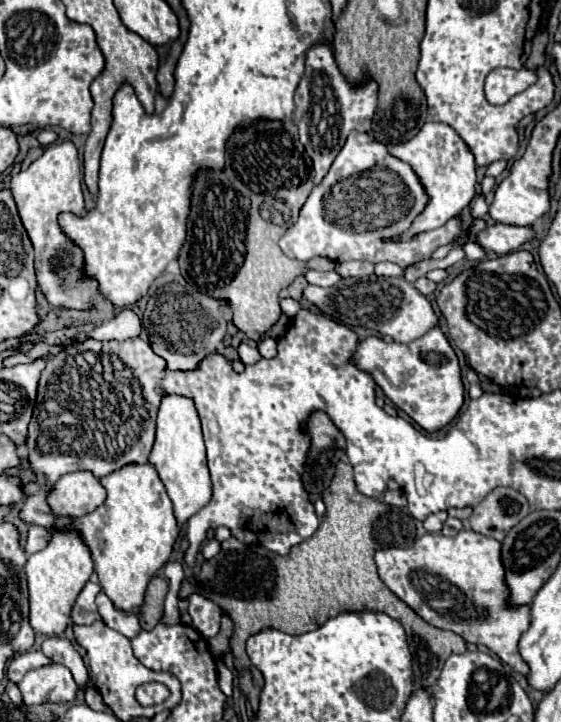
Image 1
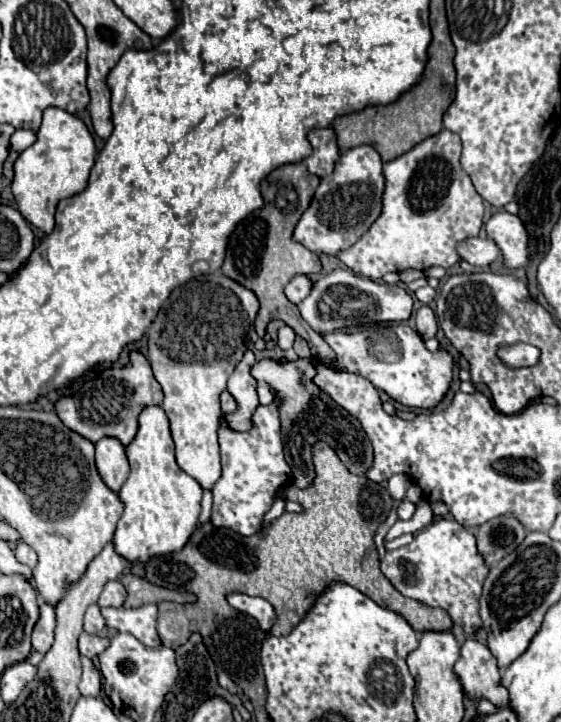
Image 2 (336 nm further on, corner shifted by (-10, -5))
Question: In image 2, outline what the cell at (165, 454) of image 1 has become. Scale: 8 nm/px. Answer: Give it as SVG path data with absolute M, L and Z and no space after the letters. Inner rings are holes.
M220 271L190 279L172 291L172 295L160 307L156 319L148 329L148 361L152 365L154 377L162 385L164 403L162 409L170 421L170 433L176 445L176 463L182 471L194 477L202 489L212 489L220 479L220 451L218 451L218 425L220 425L220 393L226 389L228 367L236 367L246 351L248 329L258 311L256 295L220 275Z

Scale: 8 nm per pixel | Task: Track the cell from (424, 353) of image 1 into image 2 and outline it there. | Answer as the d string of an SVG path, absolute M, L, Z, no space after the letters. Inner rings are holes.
M404 323L380 325L376 329L366 329L350 335L334 331L326 333L324 339L346 371L366 377L376 389L382 389L388 397L406 407L434 409L450 389L454 369L454 359L450 351L442 345L434 353L428 351L420 335Z

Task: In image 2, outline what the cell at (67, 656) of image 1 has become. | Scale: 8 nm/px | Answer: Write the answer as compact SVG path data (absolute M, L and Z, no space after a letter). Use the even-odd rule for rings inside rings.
M82 633L78 639L78 649L80 655L86 655L90 659L94 659L96 655L100 655L108 645L108 639L98 637L98 635L90 635L90 633Z

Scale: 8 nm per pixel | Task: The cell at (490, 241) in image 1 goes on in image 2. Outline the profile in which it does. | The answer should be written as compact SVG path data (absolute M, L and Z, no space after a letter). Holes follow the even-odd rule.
M472 237L466 239L462 243L458 243L458 255L468 261L470 265L490 265L492 261L496 261L500 257L500 249L492 239L480 239L480 237Z

